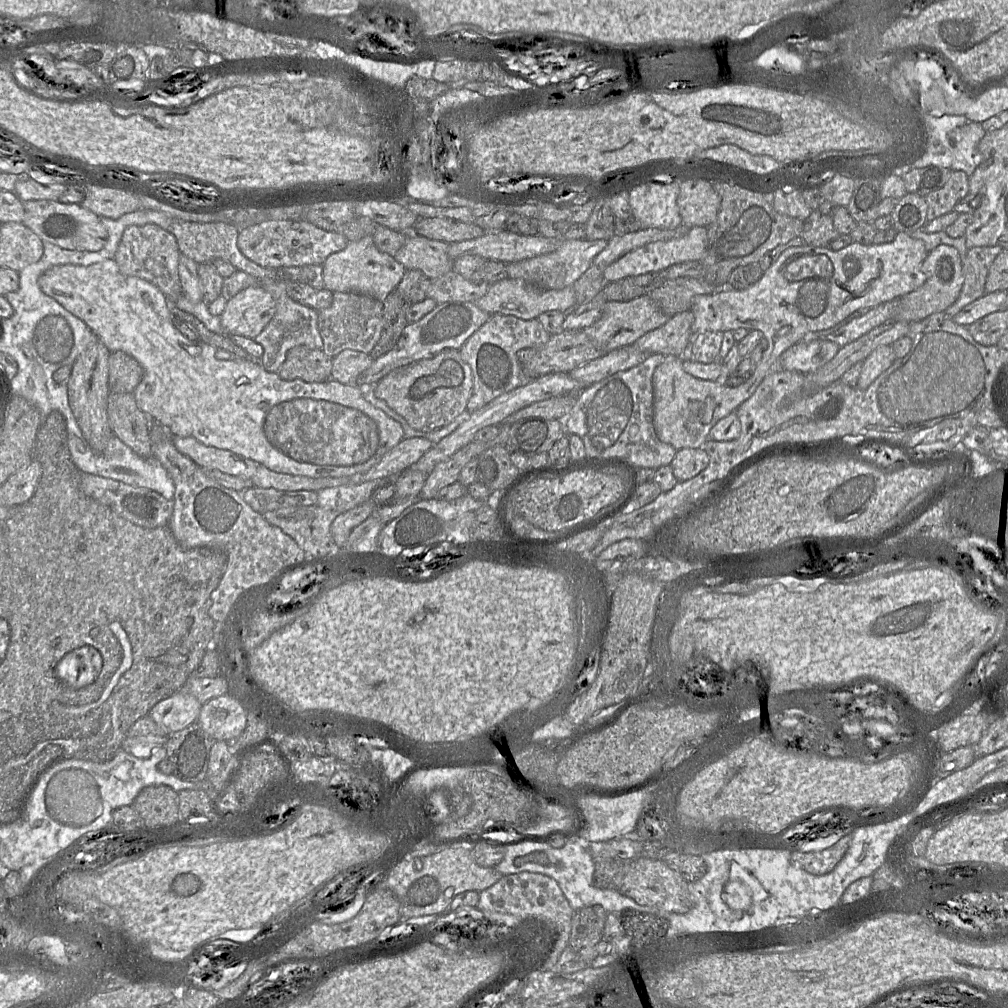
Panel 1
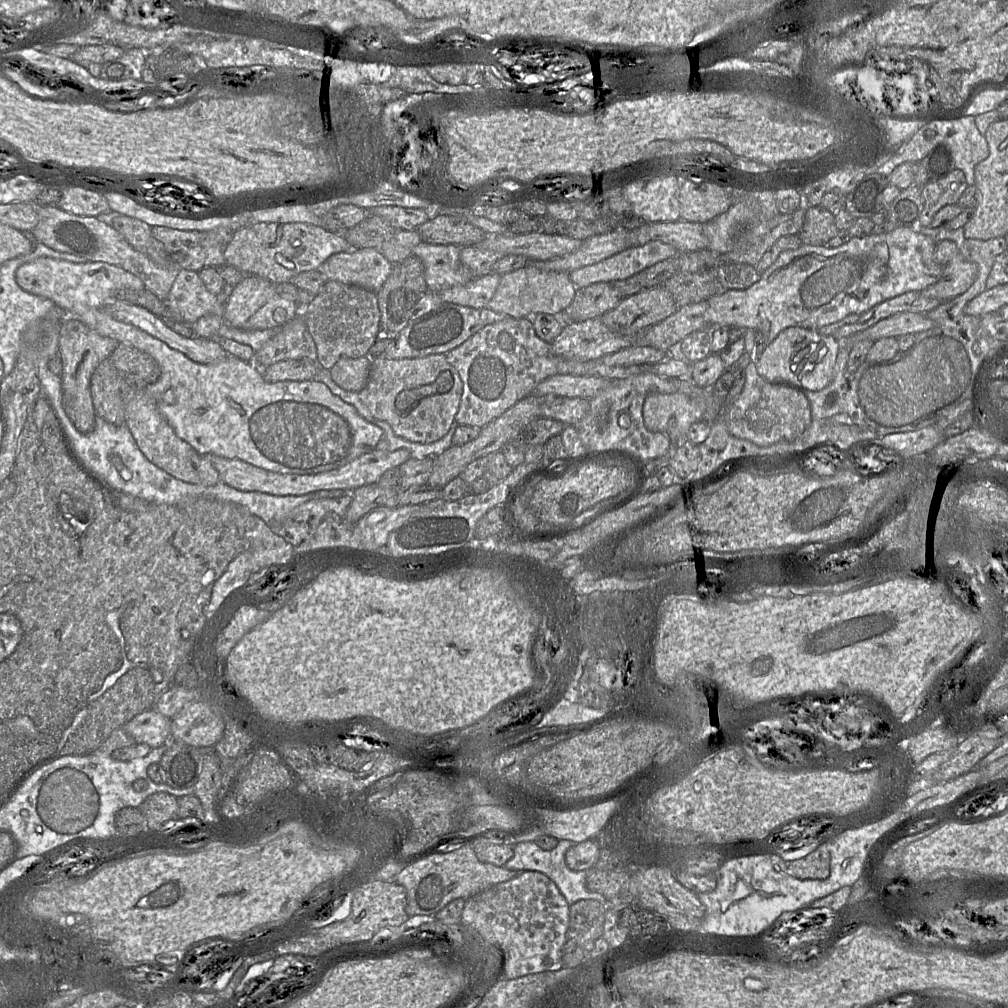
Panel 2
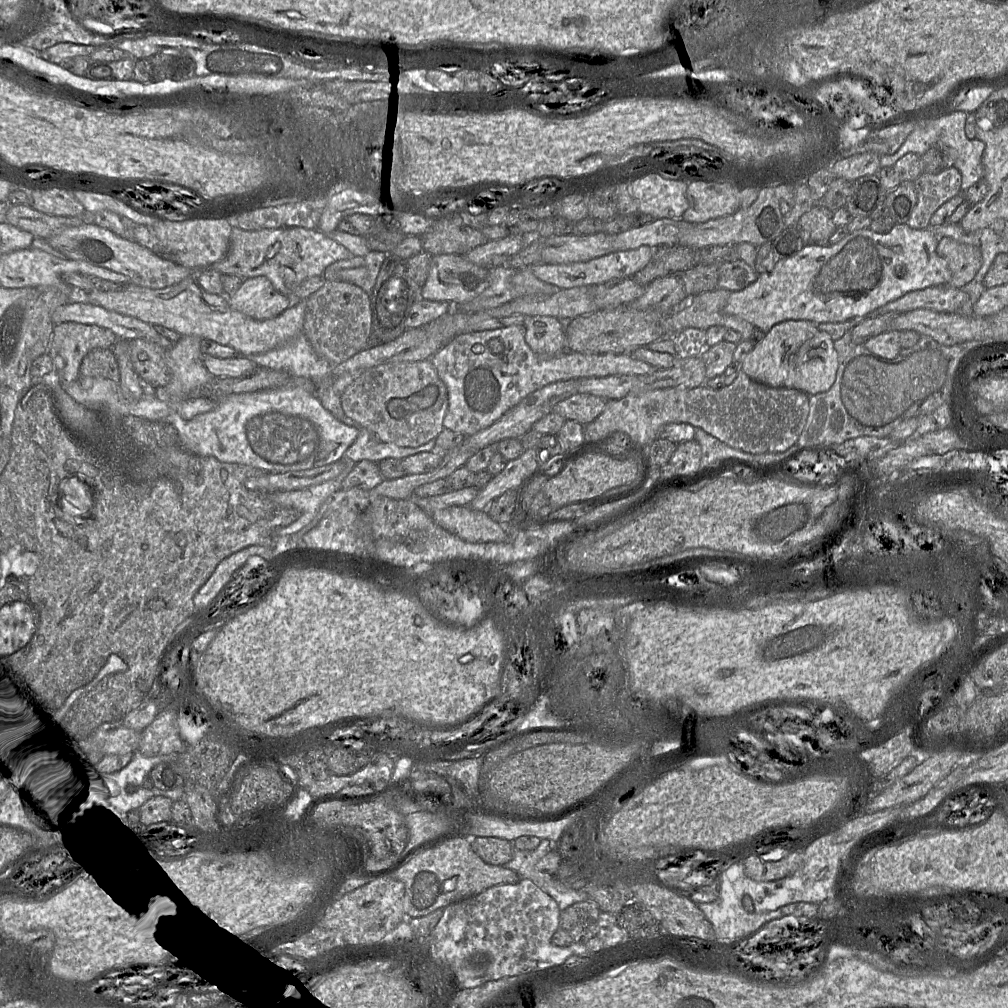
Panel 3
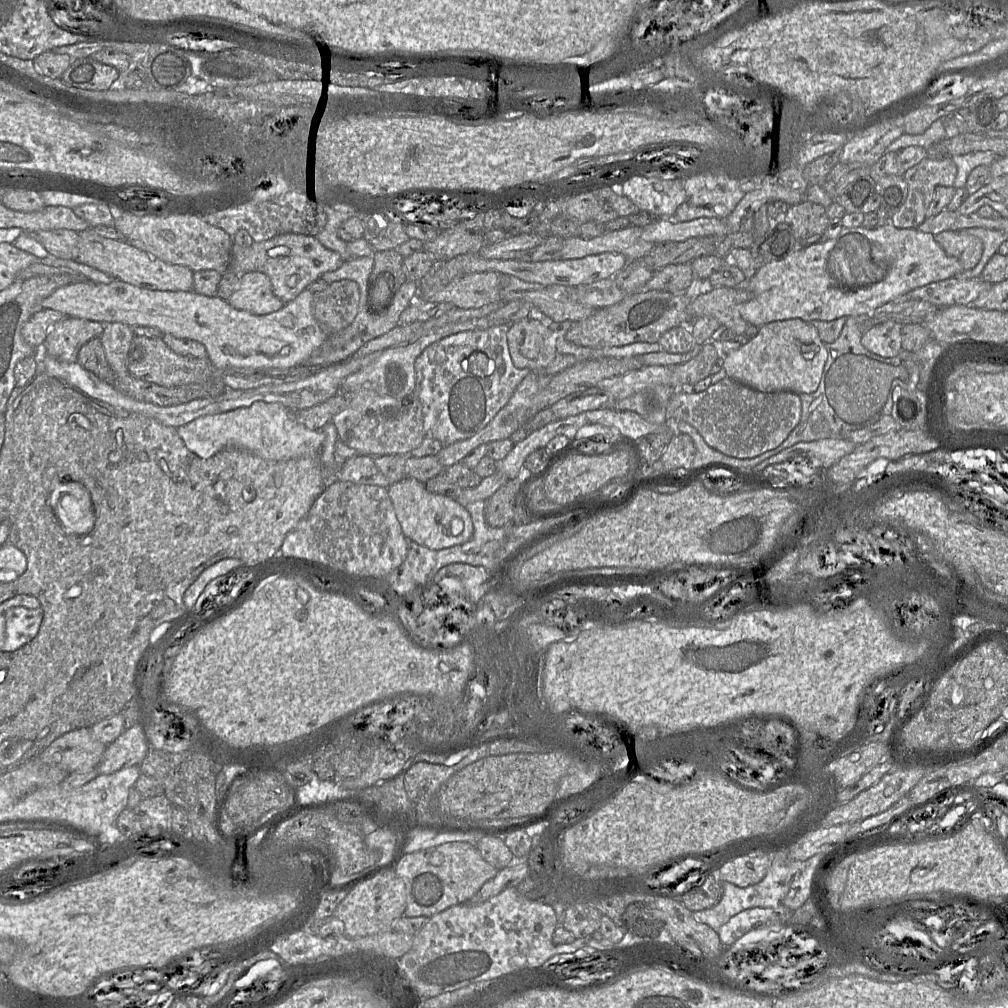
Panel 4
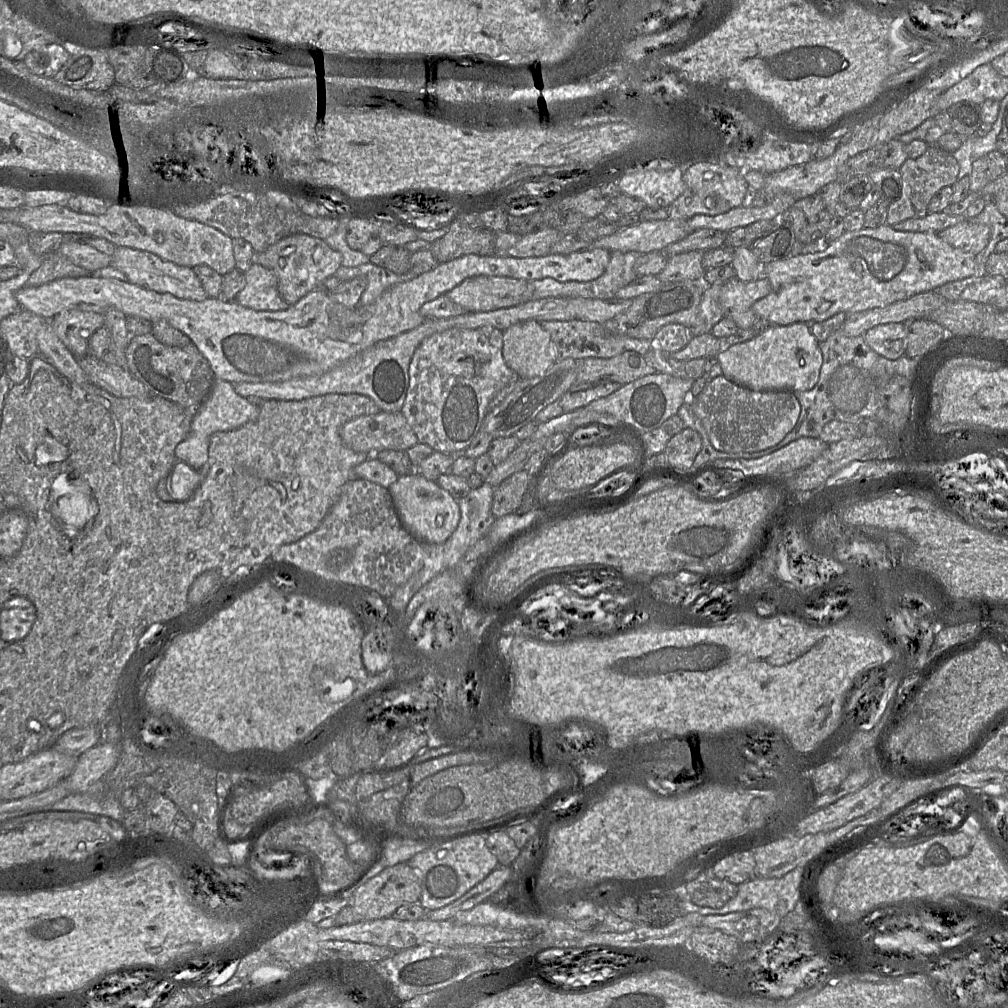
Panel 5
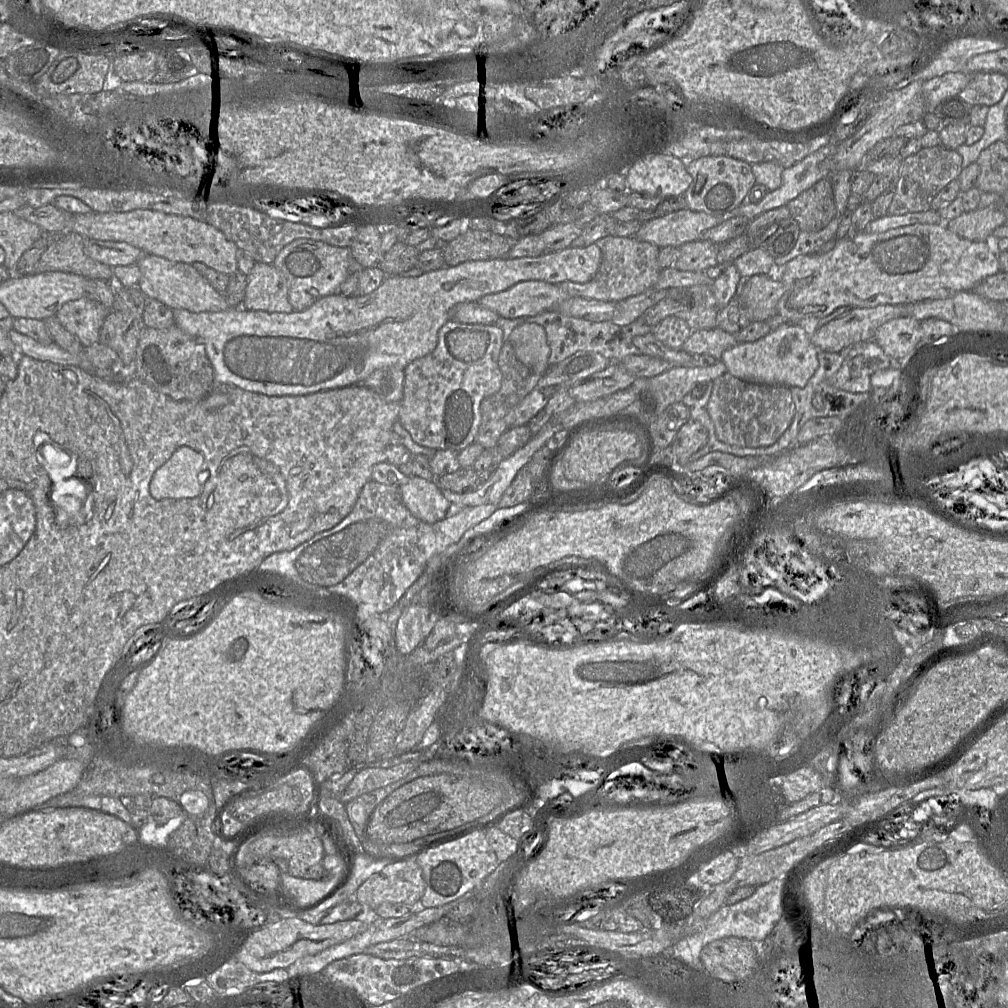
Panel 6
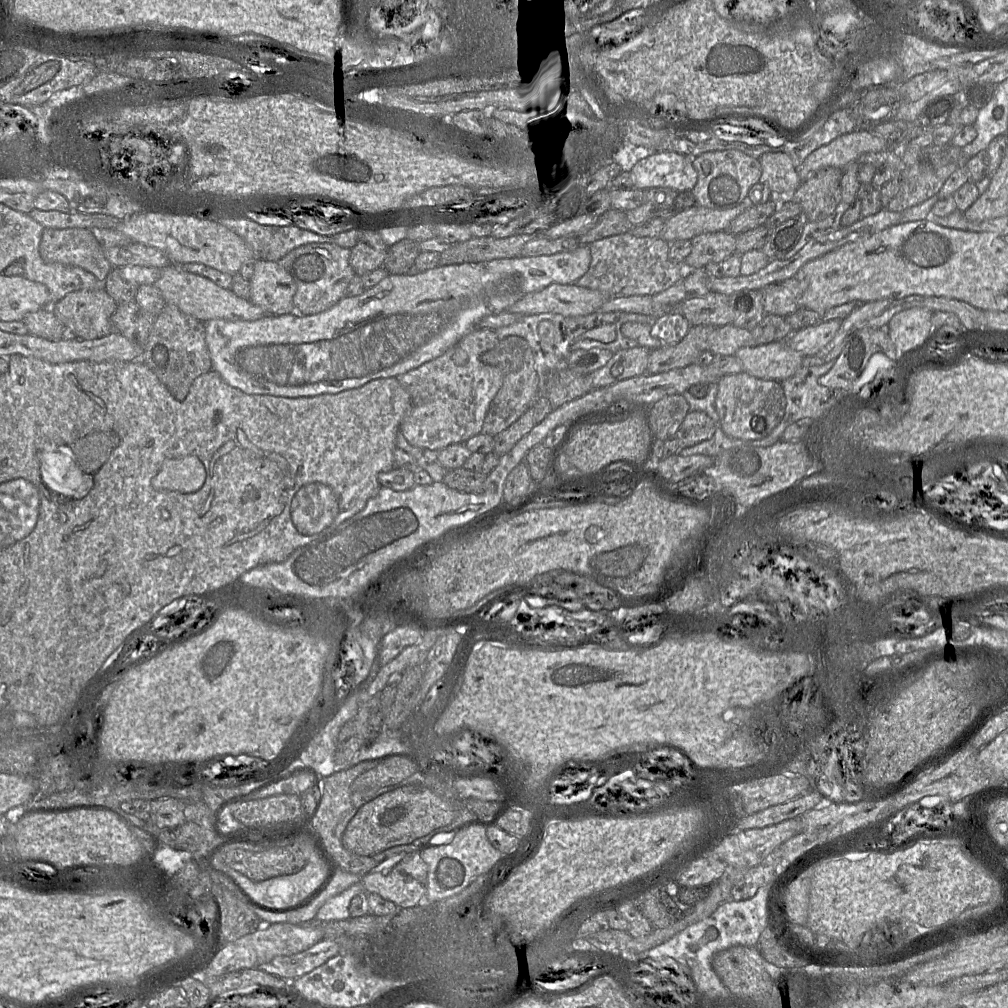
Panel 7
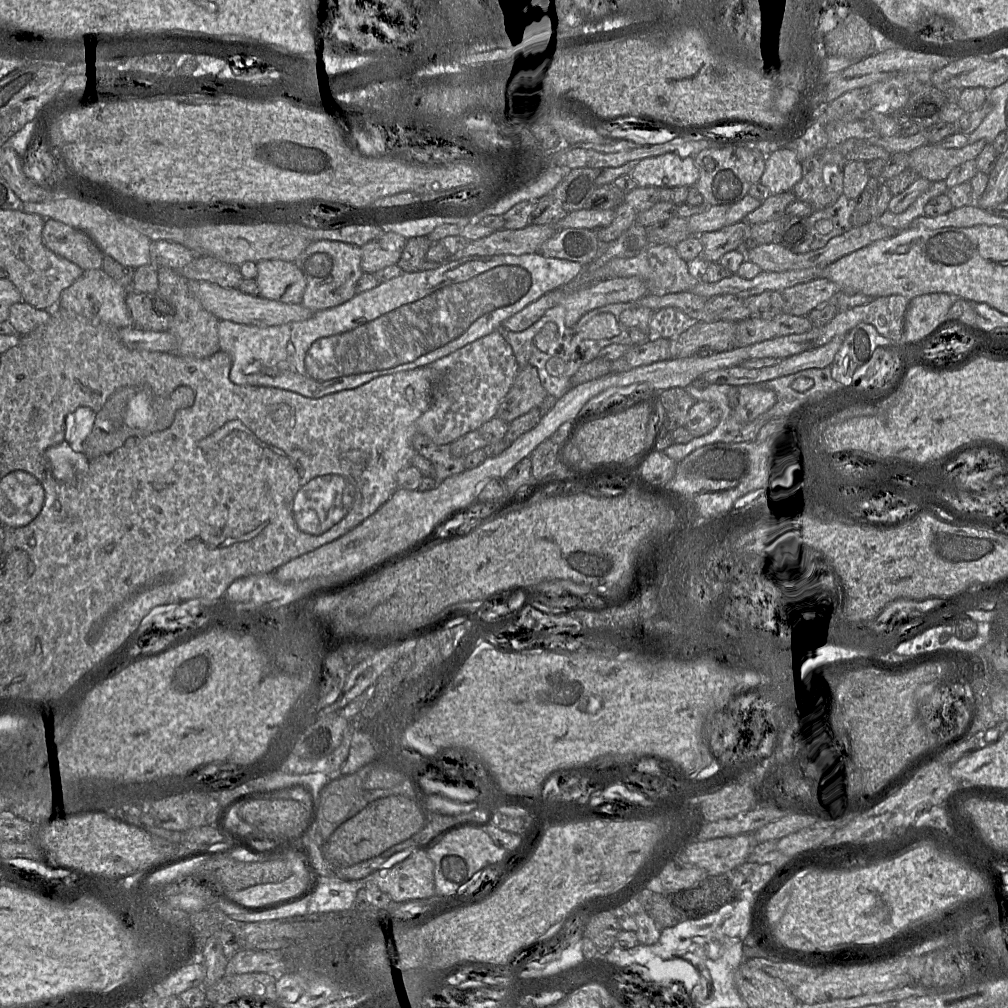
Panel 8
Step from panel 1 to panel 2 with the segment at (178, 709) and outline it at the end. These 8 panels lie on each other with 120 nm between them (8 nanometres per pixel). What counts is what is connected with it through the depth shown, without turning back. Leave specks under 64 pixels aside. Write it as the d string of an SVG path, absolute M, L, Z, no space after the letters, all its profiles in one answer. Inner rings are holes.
M147 709L133 717L123 727L136 743L144 743L151 748L165 746L171 738L171 719L155 709Z

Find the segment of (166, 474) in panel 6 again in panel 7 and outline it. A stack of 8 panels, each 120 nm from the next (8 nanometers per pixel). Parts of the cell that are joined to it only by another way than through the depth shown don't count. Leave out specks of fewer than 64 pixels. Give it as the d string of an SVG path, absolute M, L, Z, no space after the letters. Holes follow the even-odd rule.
M194 455L166 460L152 479L155 490L171 490L181 493L198 491L206 479L203 463Z

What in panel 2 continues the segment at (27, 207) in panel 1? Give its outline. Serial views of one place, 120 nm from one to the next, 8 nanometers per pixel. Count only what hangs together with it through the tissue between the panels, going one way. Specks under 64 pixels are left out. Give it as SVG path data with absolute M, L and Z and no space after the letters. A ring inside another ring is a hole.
M57 205L43 206L40 220L32 229L34 238L44 245L64 253L74 254L91 262L106 262L139 277L147 290L164 300L168 297L180 268L166 268L157 265L148 256L137 251L111 225L96 217L79 216L61 210Z

